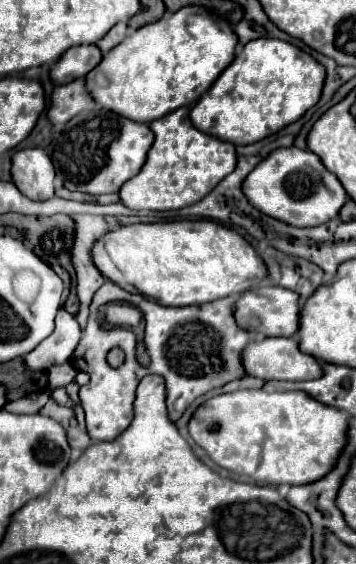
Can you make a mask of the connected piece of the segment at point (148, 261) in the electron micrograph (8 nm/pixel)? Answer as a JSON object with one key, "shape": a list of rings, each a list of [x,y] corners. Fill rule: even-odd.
{"shape":[[[168,221],[168,223],[138,223],[138,225],[126,225],[120,227],[116,231],[106,233],[104,237],[100,237],[92,249],[92,257],[96,267],[102,271],[102,275],[106,279],[112,279],[116,285],[120,285],[122,289],[130,291],[130,293],[140,293],[146,297],[152,297],[156,301],[160,301],[162,305],[170,305],[170,307],[178,307],[178,305],[202,305],[206,301],[216,301],[222,297],[230,297],[230,295],[242,295],[246,289],[250,289],[254,283],[260,283],[266,279],[266,263],[262,261],[262,257],[258,255],[258,251],[250,245],[250,241],[246,241],[240,233],[236,233],[234,229],[216,223],[216,221]]]}

